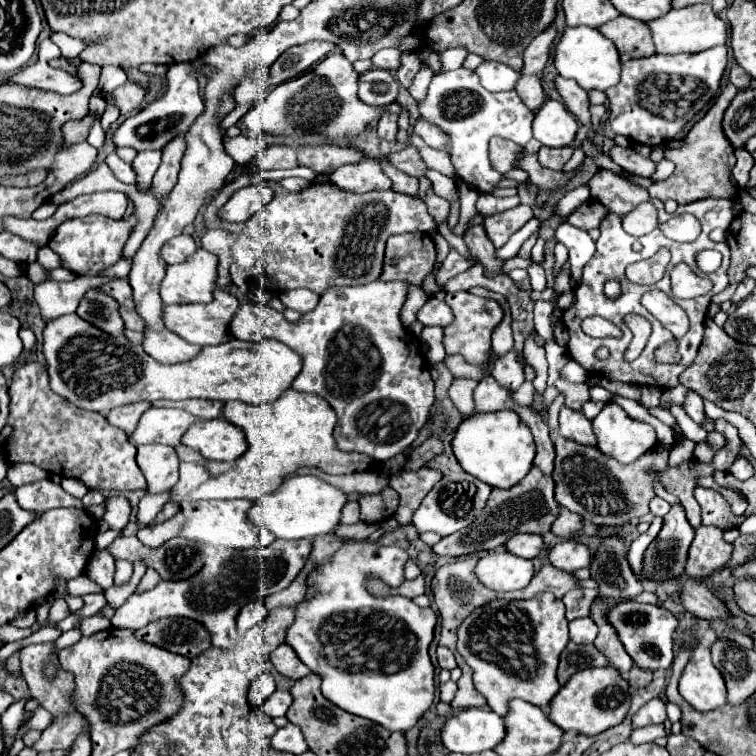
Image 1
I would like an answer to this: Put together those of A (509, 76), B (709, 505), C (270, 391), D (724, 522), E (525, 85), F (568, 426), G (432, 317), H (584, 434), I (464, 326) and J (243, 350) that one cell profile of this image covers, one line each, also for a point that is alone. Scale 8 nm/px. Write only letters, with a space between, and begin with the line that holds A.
A
B D
C J
E
F H
G
I

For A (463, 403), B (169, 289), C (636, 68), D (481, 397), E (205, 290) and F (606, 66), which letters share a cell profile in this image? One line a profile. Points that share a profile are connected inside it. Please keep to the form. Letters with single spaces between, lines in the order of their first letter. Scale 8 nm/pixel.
A
B E
C
D
F

